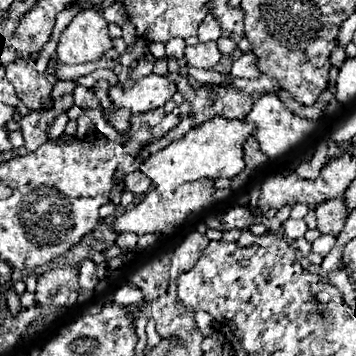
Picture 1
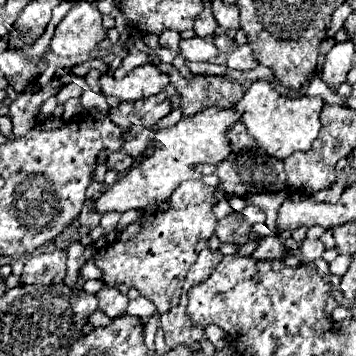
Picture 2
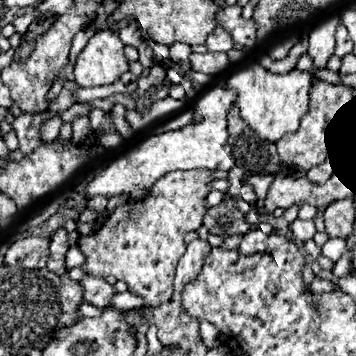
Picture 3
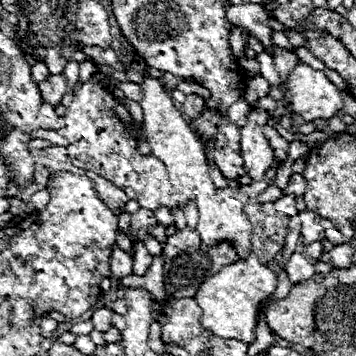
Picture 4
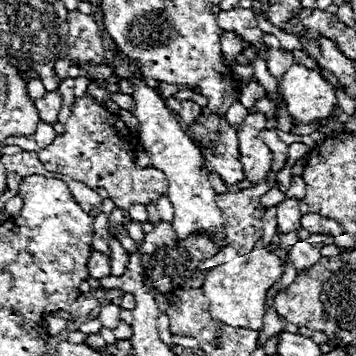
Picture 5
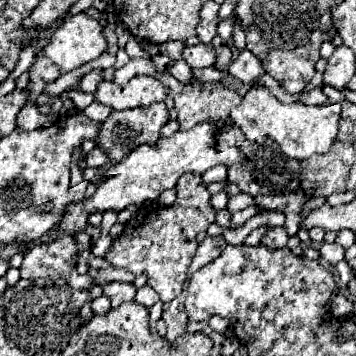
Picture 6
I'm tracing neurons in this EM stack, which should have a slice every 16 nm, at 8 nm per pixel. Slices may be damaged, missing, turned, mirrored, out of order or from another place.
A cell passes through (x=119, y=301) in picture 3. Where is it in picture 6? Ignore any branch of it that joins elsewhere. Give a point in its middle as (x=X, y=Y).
(x=146, y=296)

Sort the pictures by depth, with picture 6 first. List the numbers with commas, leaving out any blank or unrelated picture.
6, 5, 4, 2, 1, 3

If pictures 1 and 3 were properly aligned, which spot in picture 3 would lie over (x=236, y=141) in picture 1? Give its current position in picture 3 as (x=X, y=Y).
(x=219, y=112)

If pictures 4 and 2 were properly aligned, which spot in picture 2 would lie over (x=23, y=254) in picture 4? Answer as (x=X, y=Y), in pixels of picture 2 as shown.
(x=271, y=346)

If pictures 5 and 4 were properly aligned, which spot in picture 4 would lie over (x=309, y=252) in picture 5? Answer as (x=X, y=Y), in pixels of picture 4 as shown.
(x=305, y=268)

